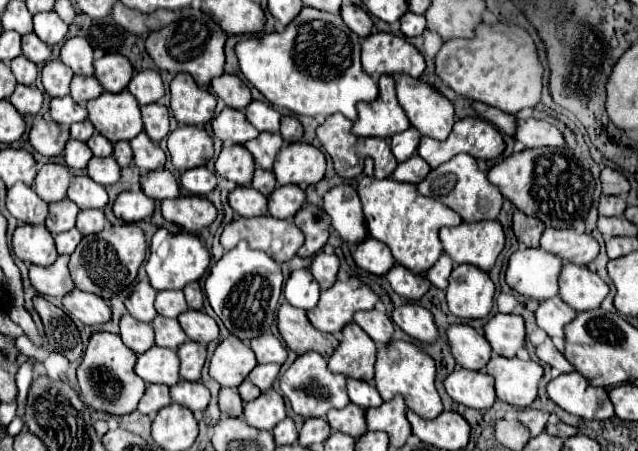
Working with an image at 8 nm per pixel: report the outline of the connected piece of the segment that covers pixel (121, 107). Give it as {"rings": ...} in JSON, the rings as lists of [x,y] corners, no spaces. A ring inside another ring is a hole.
{"rings":[[[122,90],[120,94],[102,92],[98,98],[90,100],[88,120],[112,144],[132,140],[142,132],[140,106],[128,90]]]}

